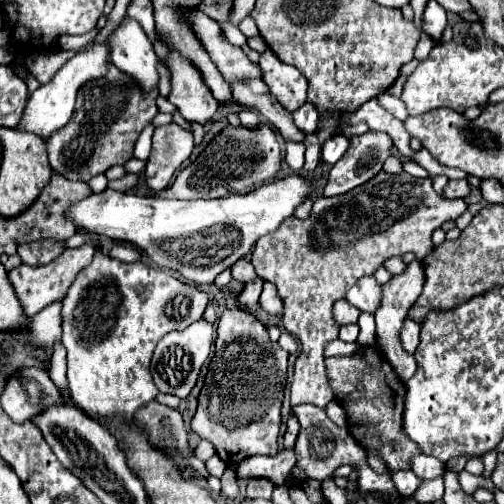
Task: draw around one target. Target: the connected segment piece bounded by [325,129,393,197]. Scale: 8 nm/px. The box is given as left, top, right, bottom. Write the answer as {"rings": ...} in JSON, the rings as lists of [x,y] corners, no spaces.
{"rings":[[[371,129],[363,135],[349,137],[349,143],[351,145],[347,153],[329,171],[325,193],[329,197],[347,193],[375,177],[381,171],[385,159],[391,155],[393,147],[393,139],[387,133]]]}

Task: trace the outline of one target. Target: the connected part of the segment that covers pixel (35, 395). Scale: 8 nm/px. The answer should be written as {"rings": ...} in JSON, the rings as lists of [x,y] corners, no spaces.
{"rings":[[[23,367],[11,375],[1,393],[3,411],[13,421],[31,421],[39,409],[61,405],[61,395],[49,375],[37,367]]]}

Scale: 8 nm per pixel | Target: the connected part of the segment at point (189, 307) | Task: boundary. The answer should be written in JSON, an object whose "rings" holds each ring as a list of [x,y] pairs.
{"rings":[[[95,251],[91,265],[87,265],[73,285],[69,287],[67,297],[63,299],[61,309],[61,327],[63,327],[63,345],[67,349],[67,381],[71,389],[71,399],[83,411],[91,413],[93,417],[123,417],[125,421],[133,419],[133,413],[153,401],[159,389],[151,377],[151,355],[155,345],[163,335],[175,329],[185,329],[193,321],[203,317],[203,311],[209,303],[209,295],[199,291],[193,285],[181,283],[173,275],[163,269],[147,267],[141,261],[123,263]]]}

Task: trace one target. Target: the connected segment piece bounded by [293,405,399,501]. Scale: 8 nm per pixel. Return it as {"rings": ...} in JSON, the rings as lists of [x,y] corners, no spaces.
{"rings":[[[297,405],[297,407],[293,407],[293,413],[295,413],[295,417],[297,417],[299,425],[301,425],[297,445],[295,445],[297,467],[301,467],[307,473],[307,477],[323,481],[323,479],[329,479],[331,473],[339,465],[351,465],[359,473],[361,493],[379,493],[379,495],[387,495],[387,497],[399,501],[399,491],[397,491],[391,475],[375,473],[367,463],[367,453],[363,453],[363,449],[359,449],[359,445],[355,445],[355,441],[351,441],[351,435],[347,433],[347,429],[337,427],[325,415],[323,409],[319,409],[315,405]]]}

